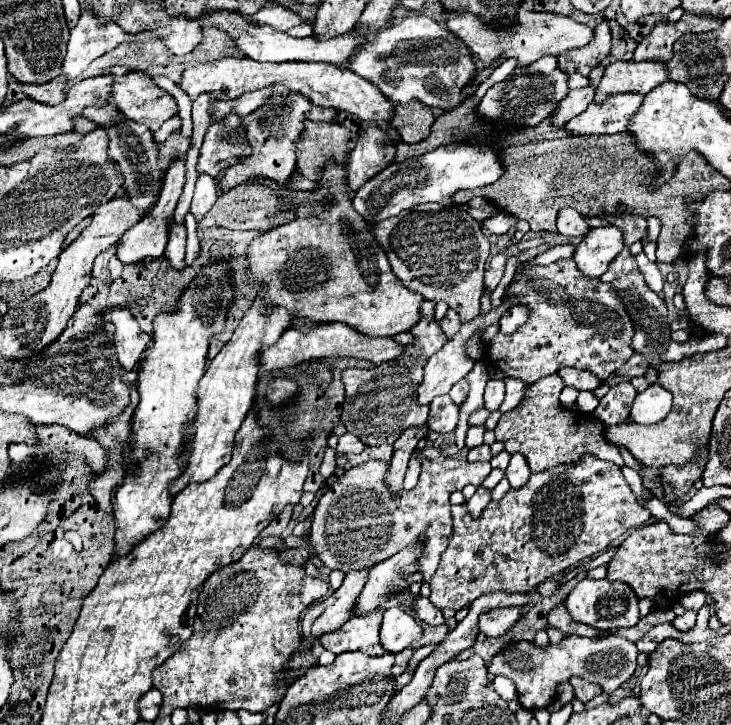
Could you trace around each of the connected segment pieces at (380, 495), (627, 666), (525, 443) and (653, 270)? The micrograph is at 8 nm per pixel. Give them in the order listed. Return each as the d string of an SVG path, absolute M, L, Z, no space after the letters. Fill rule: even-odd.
M427 445L421 451L419 483L413 491L403 491L397 499L389 499L389 495L385 495L385 467L389 467L389 463L381 461L367 461L351 467L329 487L325 495L321 495L313 509L313 547L317 557L329 569L341 569L343 573L349 573L369 565L367 561L381 561L405 547L417 545L419 537L424 535L424 555L421 555L417 566L423 575L423 583L430 583L439 565L441 553L451 539L449 495L453 491L461 491L469 483L481 485L483 479L491 473L491 465L451 459L433 445ZM457 469L465 469L465 475L459 475ZM365 509L369 509L367 517Z
M567 635L561 643L549 643L547 647L539 647L531 641L515 641L515 645L501 649L487 663L487 671L493 675L503 675L515 681L519 703L523 709L543 709L557 699L557 687L569 681L573 675L585 681L601 685L605 695L611 695L617 687L621 687L635 671L637 663L637 647L635 643L619 637L605 639L587 639L579 635Z
M549 375L549 377L545 377L545 379L541 379L541 381L537 381L537 383L527 387L527 391L525 391L527 403L523 407L515 407L513 411L503 413L503 417L499 419L499 423L495 427L495 435L497 435L499 441L505 443L505 451L507 453L525 455L527 461L529 461L531 471L543 471L545 467L551 467L551 465L557 465L557 463L573 463L573 461L577 461L579 457L583 457L587 453L599 455L599 457L603 457L603 461L611 461L611 463L623 465L619 449L613 443L607 443L603 439L605 427L601 425L601 421L593 419L591 415L583 415L579 411L561 411L559 409L559 393L561 393L561 389L563 389L561 377L559 375Z
M639 253L639 255L635 257L635 261L637 261L639 271L643 273L647 285L649 285L653 291L661 291L661 289L663 289L663 275L661 275L657 263L649 261L649 259L645 257L645 253Z

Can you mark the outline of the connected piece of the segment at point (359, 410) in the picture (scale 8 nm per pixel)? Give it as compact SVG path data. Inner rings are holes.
M427 301L425 307L421 309L423 311L421 323L417 323L417 327L413 327L411 331L415 335L415 343L409 345L409 355L403 355L401 359L393 359L389 363L381 363L373 369L345 369L343 371L345 403L343 403L341 421L351 435L361 439L361 443L371 445L371 447L379 447L385 443L393 445L407 427L425 425L429 407L417 403L417 387L423 379L423 365L447 341L447 335L435 323L433 309L435 309L433 301ZM375 401L389 401L389 403L373 407L371 403Z

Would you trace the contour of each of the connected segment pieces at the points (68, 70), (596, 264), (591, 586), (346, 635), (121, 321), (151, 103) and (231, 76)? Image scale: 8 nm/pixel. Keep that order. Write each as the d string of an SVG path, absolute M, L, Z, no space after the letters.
M81 3L81 7L83 13L79 17L79 23L71 29L71 39L67 43L67 53L61 65L61 75L65 79L79 77L93 59L101 57L121 43L129 43L135 39L119 25L105 25L101 19L93 17L89 11L85 11L85 3Z
M617 225L595 227L577 245L573 259L583 275L601 277L623 247L623 233Z
M583 579L575 585L575 589L567 595L567 611L569 615L585 625L597 627L601 631L607 629L619 629L619 627L633 627L639 621L639 607L637 607L637 595L631 591L631 587L623 581L609 581L609 579Z
M375 609L365 615L353 615L347 623L343 623L337 631L321 635L319 643L339 655L345 651L361 651L373 657L381 657L385 649L379 643L379 629L385 609Z
M109 307L105 309L105 321L115 325L115 351L119 355L119 363L125 371L131 371L139 363L151 337L139 329L139 323L129 309Z
M139 69L113 75L111 101L127 119L143 123L151 131L157 131L167 119L177 115L175 99Z
M223 57L211 63L199 63L195 67L185 69L181 87L191 99L195 99L199 93L213 93L215 99L227 101L243 95L245 91L257 91L273 83L285 83L293 91L305 95L313 105L349 111L363 121L377 121L377 119L389 121L393 115L393 103L373 83L365 81L363 77L355 75L349 69L333 67L329 63L301 63L301 61L259 63L249 57Z

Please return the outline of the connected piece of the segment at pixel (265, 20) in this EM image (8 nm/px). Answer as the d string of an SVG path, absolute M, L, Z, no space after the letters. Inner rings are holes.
M265 5L261 11L257 11L251 21L255 25L269 25L275 31L287 31L295 25L301 25L303 19L299 15L293 15L293 11L281 7L281 5Z

